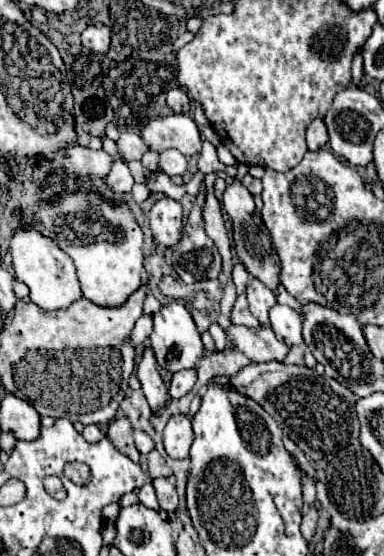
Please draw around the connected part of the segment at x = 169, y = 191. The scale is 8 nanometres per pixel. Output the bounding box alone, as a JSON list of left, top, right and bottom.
[161,173,187,199]

